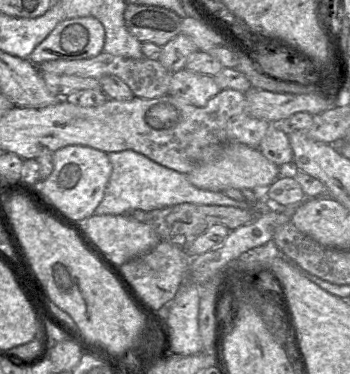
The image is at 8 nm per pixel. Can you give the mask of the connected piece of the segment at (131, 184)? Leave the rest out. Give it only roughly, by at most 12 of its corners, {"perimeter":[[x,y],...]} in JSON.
{"perimeter":[[136,151],[107,154],[112,173],[96,215],[182,203],[252,205],[197,188]]}

